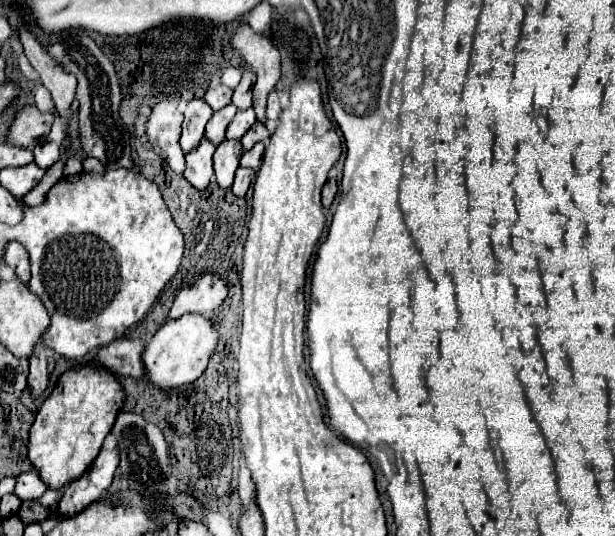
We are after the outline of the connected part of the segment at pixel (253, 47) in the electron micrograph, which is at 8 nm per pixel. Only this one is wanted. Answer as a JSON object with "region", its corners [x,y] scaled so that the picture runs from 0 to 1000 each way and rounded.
{"region":[[[390,47],[377,69],[377,84],[393,99],[400,118],[416,136],[413,174],[413,207],[420,226],[433,229],[433,181],[455,147],[455,99],[439,80],[436,69],[413,62],[403,47]]]}

